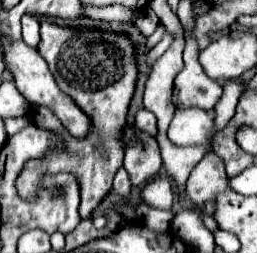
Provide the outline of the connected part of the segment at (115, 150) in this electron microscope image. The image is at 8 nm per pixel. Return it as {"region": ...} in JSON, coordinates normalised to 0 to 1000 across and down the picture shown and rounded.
{"region":[[[163,83],[163,154],[148,178],[148,202],[171,217],[233,360],[249,360],[350,470],[350,518],[335,542],[304,549],[288,534],[272,534],[272,557],[249,542],[249,526],[265,526],[241,486],[226,478],[226,462],[210,455],[210,439],[195,439],[187,423],[117,423],[117,455],[140,502],[163,502],[179,518],[210,518],[241,565],[249,589],[218,589],[195,613],[163,621],[163,628],[125,628],[93,652],[93,676],[70,692],[62,708],[62,747],[70,771],[86,771],[101,794],[117,794],[156,731],[156,708],[171,692],[218,692],[218,684],[280,684],[296,692],[296,715],[311,731],[311,858],[319,866],[350,866],[358,834],[381,818],[381,802],[397,794],[397,779],[436,747],[436,700],[451,684],[459,660],[475,660],[475,621],[482,621],[482,494],[490,494],[490,455],[498,455],[498,423],[506,399],[521,383],[521,352],[529,352],[529,312],[537,312],[537,257],[529,257],[529,225],[521,225],[521,170],[498,138],[482,130],[444,130],[444,123],[381,123],[358,107],[241,107],[241,99],[210,99],[195,83]]]}

